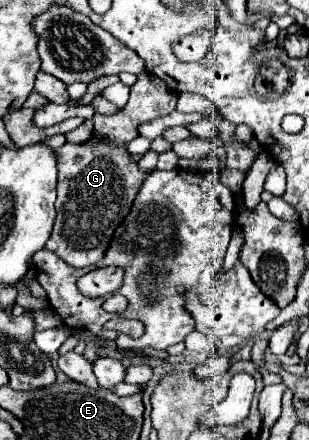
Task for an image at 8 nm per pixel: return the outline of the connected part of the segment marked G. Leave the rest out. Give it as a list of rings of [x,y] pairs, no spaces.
[[[142,72],[138,76],[138,82],[130,88],[130,98],[126,102],[124,108],[120,108],[114,114],[94,114],[94,134],[100,140],[94,146],[88,144],[70,144],[66,142],[62,148],[56,150],[58,154],[58,200],[56,200],[56,220],[54,220],[54,228],[52,234],[48,238],[46,248],[56,252],[62,260],[66,260],[72,266],[88,266],[98,262],[106,248],[110,246],[112,234],[116,230],[116,226],[126,218],[126,214],[130,212],[130,206],[144,182],[144,178],[150,172],[140,170],[140,166],[132,160],[130,152],[126,150],[126,144],[130,140],[134,140],[138,136],[138,126],[144,122],[150,122],[154,118],[166,116],[170,112],[176,110],[176,100],[178,96],[172,94],[172,90],[166,88],[164,80],[160,80],[158,76],[152,76],[150,72]]]

